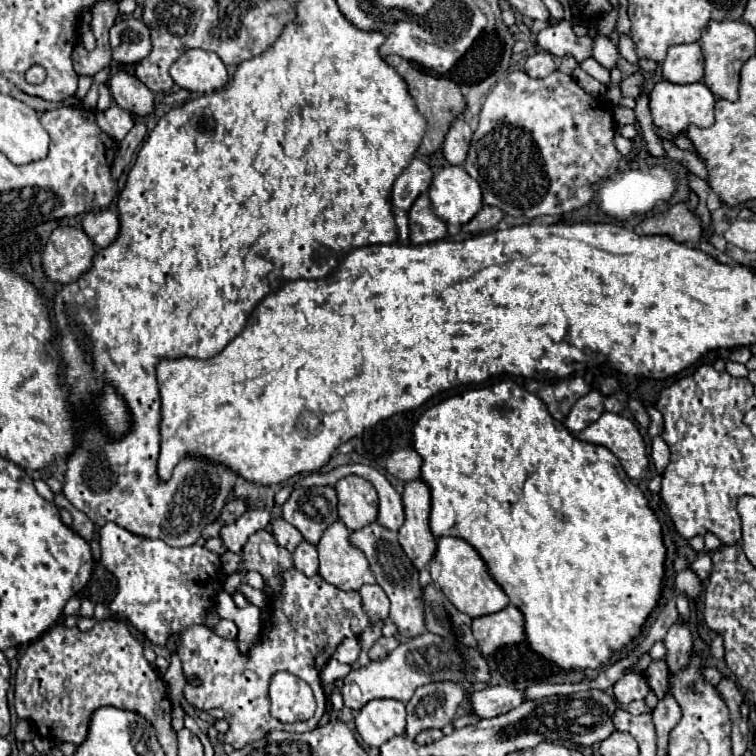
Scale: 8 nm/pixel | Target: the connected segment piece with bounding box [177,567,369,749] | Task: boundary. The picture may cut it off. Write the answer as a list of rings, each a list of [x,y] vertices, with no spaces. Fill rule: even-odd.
[[[295,567],[281,571],[279,577],[283,581],[281,591],[267,597],[267,625],[259,641],[249,651],[241,651],[235,639],[219,637],[205,625],[187,627],[181,635],[181,645],[177,647],[179,659],[183,663],[183,675],[197,675],[201,679],[199,687],[185,685],[183,693],[187,691],[187,701],[197,709],[221,707],[225,711],[227,723],[231,725],[225,733],[225,743],[233,745],[235,749],[243,749],[245,745],[263,739],[275,729],[291,733],[315,729],[325,713],[325,695],[321,687],[323,667],[333,657],[337,645],[343,639],[361,637],[361,633],[369,627],[369,619],[363,611],[359,593],[329,587],[329,583],[325,583],[319,575],[307,577]],[[279,671],[295,673],[313,689],[317,699],[317,715],[313,715],[309,721],[283,725],[271,717],[269,683]]]

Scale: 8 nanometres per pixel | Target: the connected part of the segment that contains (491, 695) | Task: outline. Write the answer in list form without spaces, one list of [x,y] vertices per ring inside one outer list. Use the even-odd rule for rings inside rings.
[[[501,685],[487,687],[487,689],[471,695],[473,713],[479,715],[481,719],[505,715],[511,709],[515,709],[517,705],[521,705],[521,701],[525,701],[525,695],[523,695],[521,689],[501,687]]]

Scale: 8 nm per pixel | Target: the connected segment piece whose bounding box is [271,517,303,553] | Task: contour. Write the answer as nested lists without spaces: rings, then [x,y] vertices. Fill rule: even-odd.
[[[275,519],[273,523],[271,523],[271,533],[273,533],[273,537],[277,539],[277,543],[281,545],[281,547],[285,547],[287,551],[295,551],[295,547],[301,543],[301,533],[291,525],[291,523],[287,523],[285,519]]]

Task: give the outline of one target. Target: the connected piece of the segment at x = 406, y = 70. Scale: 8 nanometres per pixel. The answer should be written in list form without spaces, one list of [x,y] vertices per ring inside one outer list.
[[[387,55],[385,61],[389,65],[393,65],[397,69],[397,73],[407,81],[409,85],[409,91],[415,99],[415,105],[419,109],[419,113],[427,119],[427,133],[425,133],[425,139],[419,147],[419,153],[421,155],[433,155],[435,151],[439,151],[443,147],[443,141],[451,129],[451,123],[453,119],[461,117],[461,113],[467,109],[467,101],[465,97],[461,95],[461,89],[457,83],[445,79],[445,77],[435,77],[435,75],[429,75],[425,71],[421,71],[419,67],[415,67],[413,63],[409,63],[407,59],[401,59],[399,55]]]

